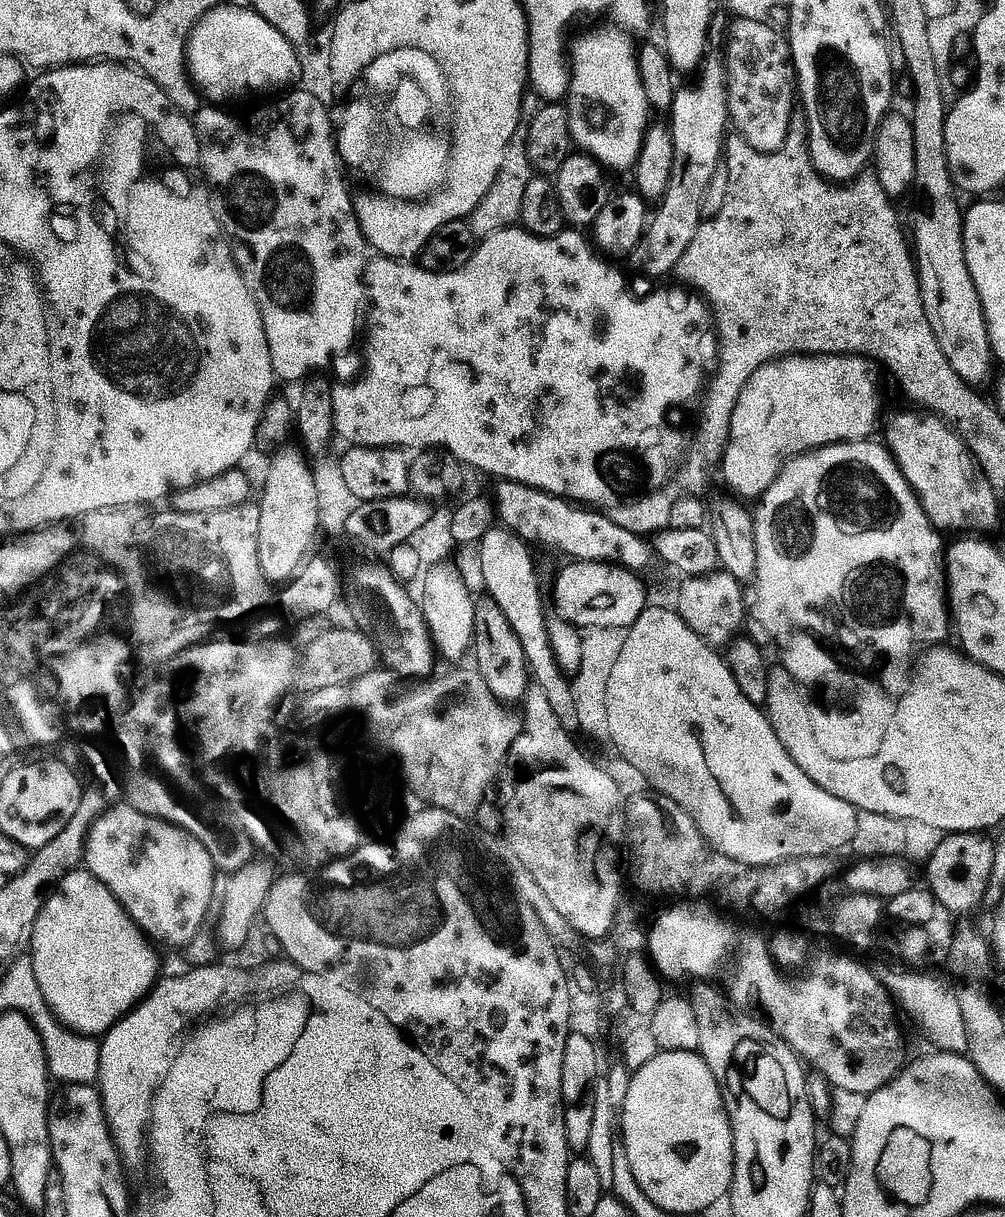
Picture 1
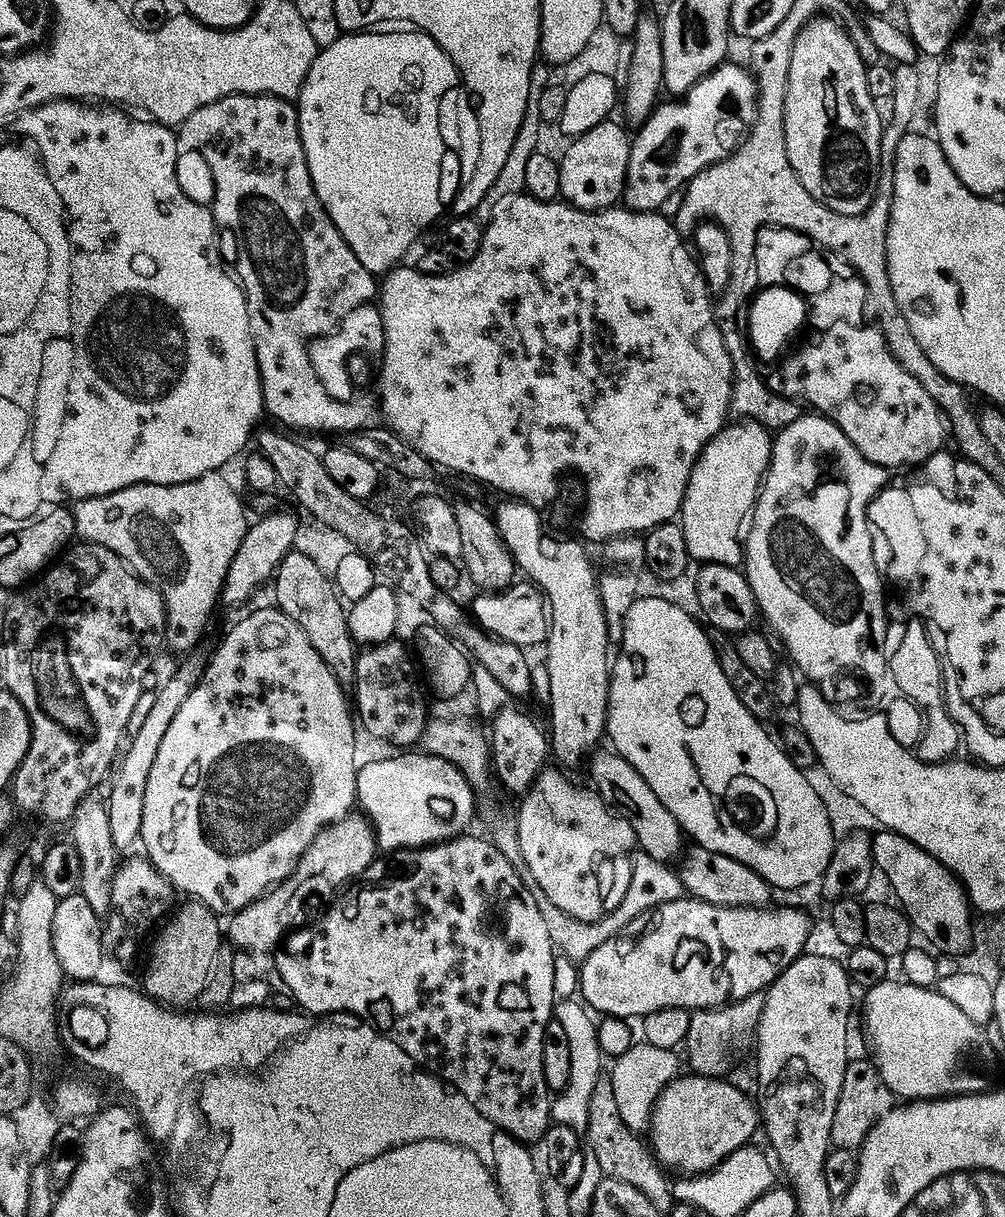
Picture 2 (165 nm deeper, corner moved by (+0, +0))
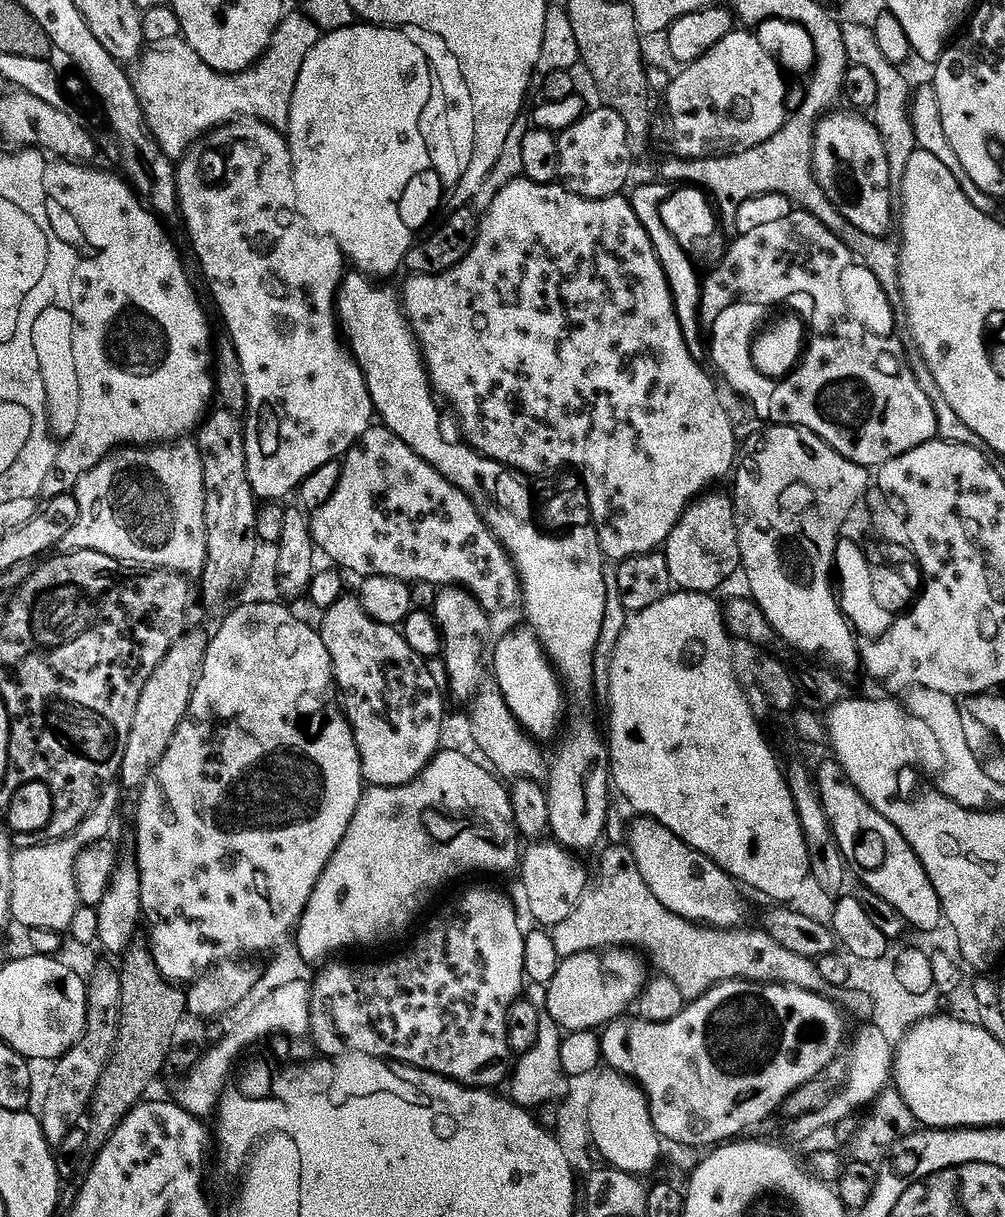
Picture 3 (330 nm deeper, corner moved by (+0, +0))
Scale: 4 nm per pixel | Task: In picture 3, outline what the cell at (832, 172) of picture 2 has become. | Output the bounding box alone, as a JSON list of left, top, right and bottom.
[812,110,894,237]

